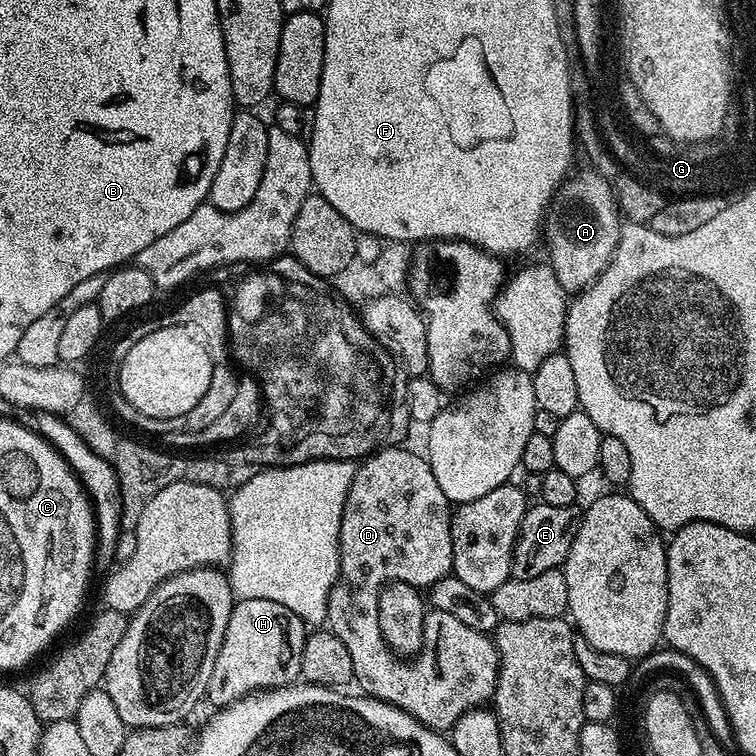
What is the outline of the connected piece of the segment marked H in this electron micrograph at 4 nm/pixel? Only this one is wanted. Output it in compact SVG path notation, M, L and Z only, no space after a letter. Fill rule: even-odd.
M266 598L237 599L230 610L230 620L226 622L218 658L214 658L207 703L216 704L212 706L233 704L250 692L297 683L302 646L308 634L304 619L294 614L294 610L282 606L282 602L270 602Z

